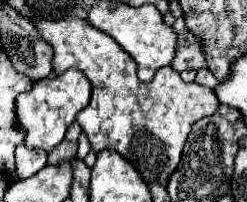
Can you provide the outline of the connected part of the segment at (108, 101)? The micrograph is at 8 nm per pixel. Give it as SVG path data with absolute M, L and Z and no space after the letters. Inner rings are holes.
M70 16L62 20L42 20L36 26L42 38L54 48L54 72L62 74L68 68L78 68L92 84L92 100L76 116L92 150L96 154L100 150L114 150L126 158L148 184L162 182L162 186L166 186L180 162L194 122L218 110L220 102L216 94L196 82L182 82L180 74L170 66L158 70L148 84L138 80L136 62L110 36L92 28L86 20Z

